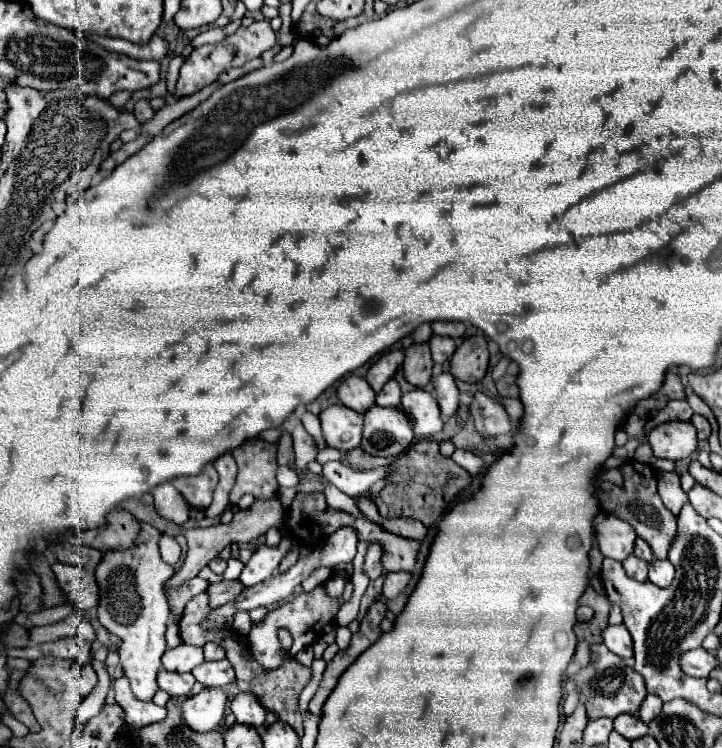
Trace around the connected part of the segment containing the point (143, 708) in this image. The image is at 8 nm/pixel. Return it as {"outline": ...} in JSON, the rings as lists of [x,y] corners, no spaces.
{"outline":[[[120,679],[116,683],[116,699],[118,699],[118,693],[122,693],[122,709],[124,709],[124,721],[136,729],[144,727],[144,725],[150,725],[154,721],[162,721],[167,715],[166,707],[160,707],[154,705],[152,701],[144,703],[144,701],[138,701],[132,691],[130,691],[130,685],[128,685],[128,679]]]}

